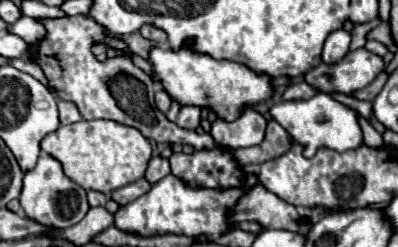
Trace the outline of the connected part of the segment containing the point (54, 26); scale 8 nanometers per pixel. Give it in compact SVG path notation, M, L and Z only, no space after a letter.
M65 16L57 20L41 20L45 24L47 36L43 42L39 42L33 48L33 56L39 62L41 70L49 78L49 84L57 90L61 100L73 102L81 116L85 120L95 120L95 118L107 118L115 120L125 126L137 128L147 140L155 142L167 142L167 144L191 144L195 150L213 150L215 140L211 134L199 136L193 130L183 130L177 124L169 122L163 112L155 108L153 100L153 84L149 74L139 70L131 58L119 56L119 58L107 58L105 62L99 62L91 46L95 42L103 42L111 48L127 50L127 46L121 40L105 36L103 28L93 20L85 16Z

